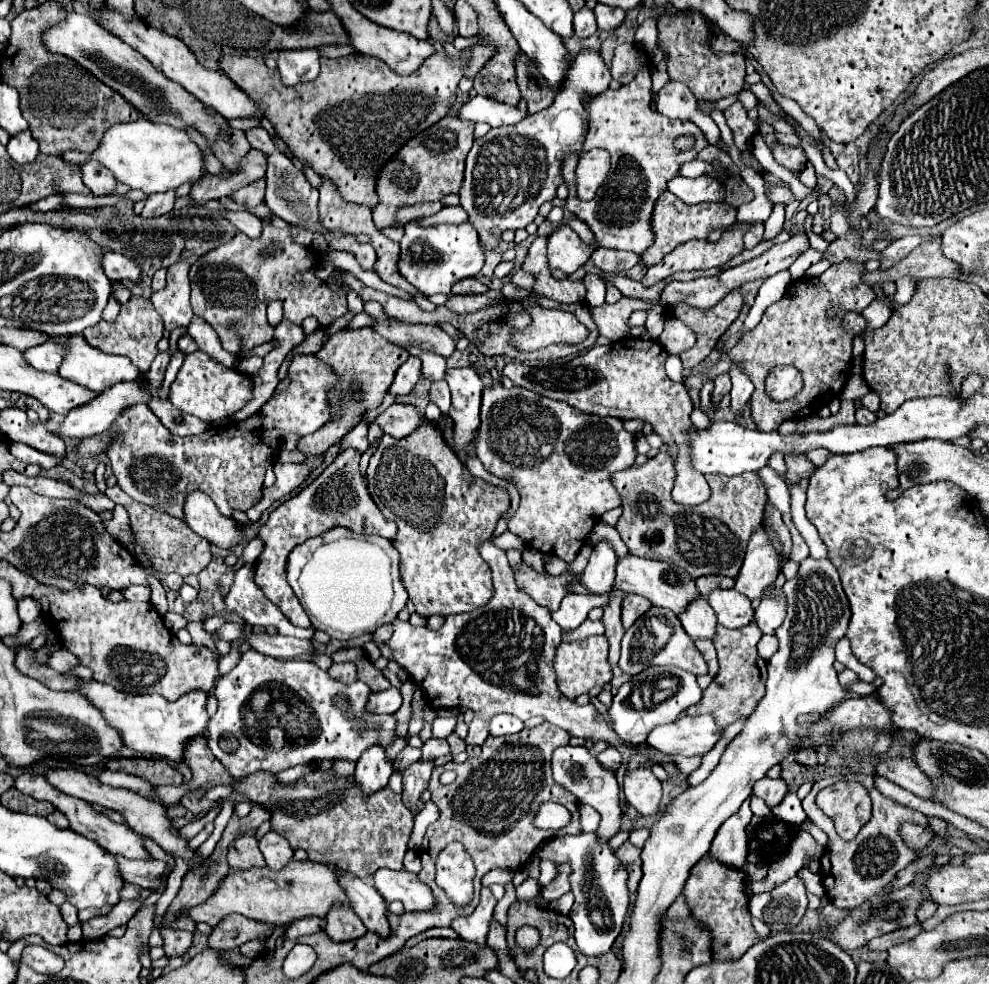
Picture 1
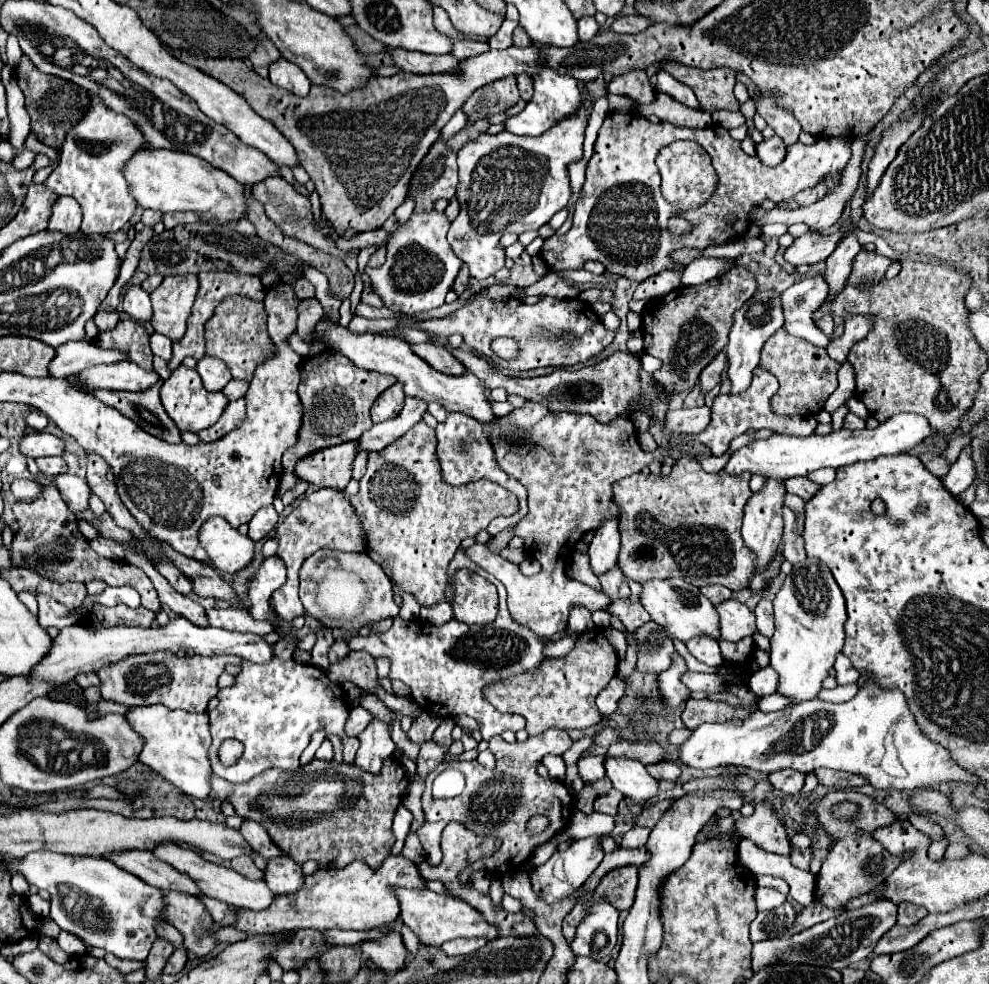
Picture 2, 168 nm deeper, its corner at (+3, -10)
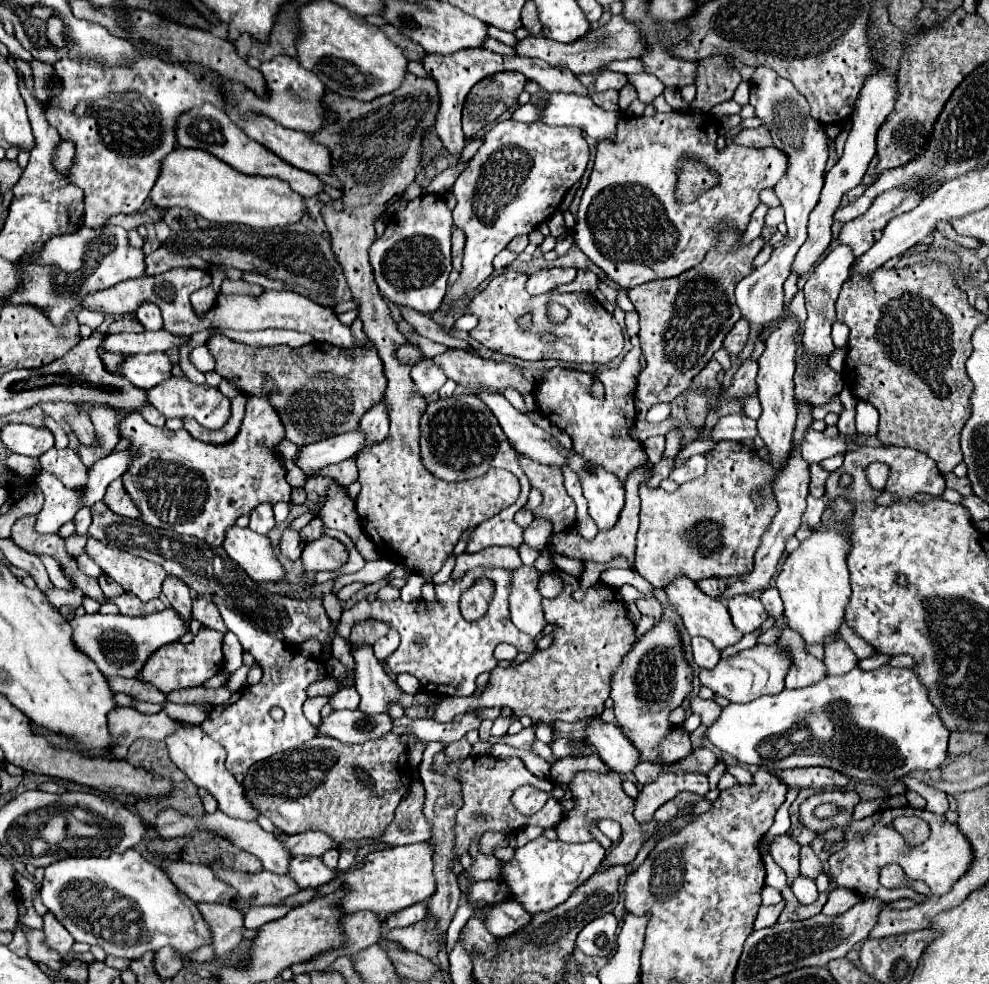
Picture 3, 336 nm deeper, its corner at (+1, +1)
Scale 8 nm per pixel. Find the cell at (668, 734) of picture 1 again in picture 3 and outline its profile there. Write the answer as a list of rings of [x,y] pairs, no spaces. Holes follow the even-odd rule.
[[[855,666],[849,674],[827,676],[805,688],[785,688],[781,694],[761,696],[747,704],[729,704],[723,708],[719,720],[709,726],[707,740],[741,764],[757,764],[775,770],[825,766],[851,780],[893,782],[911,772],[939,768],[947,758],[949,730],[943,726],[937,708],[927,698],[927,688],[913,670],[881,666],[873,672],[865,672]]]

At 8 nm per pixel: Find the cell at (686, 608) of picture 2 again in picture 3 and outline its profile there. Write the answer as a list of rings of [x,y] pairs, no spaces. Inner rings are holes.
[[[679,576],[679,580],[675,580],[673,584],[669,584],[669,586],[665,588],[665,592],[669,594],[669,600],[671,600],[673,608],[675,608],[675,610],[679,612],[679,616],[683,618],[683,624],[685,624],[689,636],[703,636],[703,638],[711,640],[711,644],[713,644],[717,650],[725,650],[725,648],[737,644],[737,642],[743,638],[743,634],[733,626],[733,622],[731,622],[731,618],[729,618],[727,606],[725,606],[723,602],[719,602],[719,600],[703,594],[703,592],[697,588],[697,584],[691,582],[689,578]]]

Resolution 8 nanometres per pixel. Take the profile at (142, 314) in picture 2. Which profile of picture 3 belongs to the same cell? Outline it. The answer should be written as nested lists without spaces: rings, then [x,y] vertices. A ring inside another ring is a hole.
[[[145,302],[139,306],[139,310],[135,312],[137,320],[145,326],[145,330],[161,330],[163,328],[163,320],[161,320],[161,312],[155,304]]]

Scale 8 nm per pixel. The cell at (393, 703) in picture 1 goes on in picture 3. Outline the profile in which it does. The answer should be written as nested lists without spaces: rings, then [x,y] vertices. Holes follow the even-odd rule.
[[[333,710],[329,716],[321,718],[317,732],[339,742],[363,744],[367,740],[377,740],[379,736],[391,732],[391,728],[393,720],[387,714],[363,716],[359,710]]]

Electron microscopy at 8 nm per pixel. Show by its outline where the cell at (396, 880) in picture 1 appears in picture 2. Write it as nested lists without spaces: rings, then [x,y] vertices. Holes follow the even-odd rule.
[[[397,887],[397,891],[393,891],[393,893],[397,893],[399,905],[401,905],[399,917],[417,935],[419,943],[423,943],[423,945],[441,947],[445,941],[455,939],[455,937],[487,937],[487,939],[497,937],[497,927],[489,925],[483,919],[483,915],[463,899],[455,899],[451,895],[439,895],[439,893],[433,893],[427,889],[409,891],[405,887],[403,889]]]

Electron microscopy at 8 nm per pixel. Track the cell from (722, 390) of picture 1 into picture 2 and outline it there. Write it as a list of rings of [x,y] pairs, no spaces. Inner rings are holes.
[[[695,407],[695,409],[677,409],[669,411],[665,419],[665,431],[671,433],[699,433],[709,423],[709,407]]]

